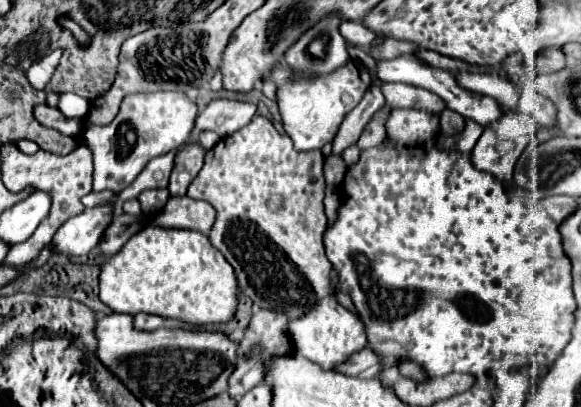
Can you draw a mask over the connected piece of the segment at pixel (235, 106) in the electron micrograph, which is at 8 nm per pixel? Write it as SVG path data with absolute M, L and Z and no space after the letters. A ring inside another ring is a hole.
M212 101L204 113L196 117L196 125L188 143L194 143L202 131L216 131L220 137L232 135L242 129L256 113L256 105L240 103L240 101Z

